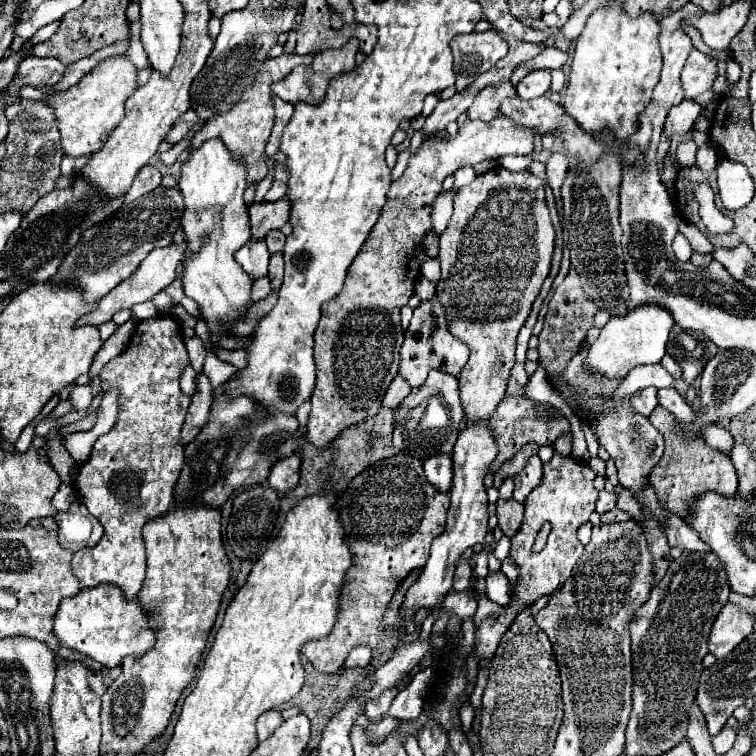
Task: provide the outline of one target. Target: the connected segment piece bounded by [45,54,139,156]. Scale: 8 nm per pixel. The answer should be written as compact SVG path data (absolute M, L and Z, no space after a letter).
M125 54L109 56L99 66L95 66L77 86L67 92L55 94L45 102L53 106L53 112L59 120L61 144L65 154L83 156L93 154L103 148L109 134L125 116L125 100L135 92L137 84L137 68Z

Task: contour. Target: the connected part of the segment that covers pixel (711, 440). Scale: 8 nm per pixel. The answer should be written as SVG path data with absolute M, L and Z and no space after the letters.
M705 424L705 426L699 426L701 428L701 436L703 440L711 446L711 448L717 448L721 452L729 452L731 450L731 434L715 424Z

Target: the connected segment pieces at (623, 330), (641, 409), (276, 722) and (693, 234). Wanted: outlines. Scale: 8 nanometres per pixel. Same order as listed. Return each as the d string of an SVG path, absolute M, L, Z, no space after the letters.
M641 304L629 310L625 316L613 316L601 330L601 336L591 344L587 354L587 366L609 378L627 376L637 364L657 364L665 356L665 344L675 320L667 308L659 304Z
M653 386L643 388L631 396L631 408L643 416L649 416L657 404L659 404L657 402L657 388L653 388Z
M267 710L265 714L259 716L257 720L257 738L259 742L265 742L279 726L281 726L283 718L279 714L279 710Z
M681 220L679 231L686 236L694 251L702 254L713 252L713 244L709 242L695 225Z

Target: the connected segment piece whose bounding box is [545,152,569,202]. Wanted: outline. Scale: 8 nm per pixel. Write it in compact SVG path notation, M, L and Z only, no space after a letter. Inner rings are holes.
M553 152L553 156L549 158L549 162L545 164L547 166L547 178L549 178L549 186L553 188L555 192L555 198L559 202L561 194L559 194L559 188L565 180L565 174L567 174L567 168L569 168L569 162L567 162L567 156L561 154L561 152Z

